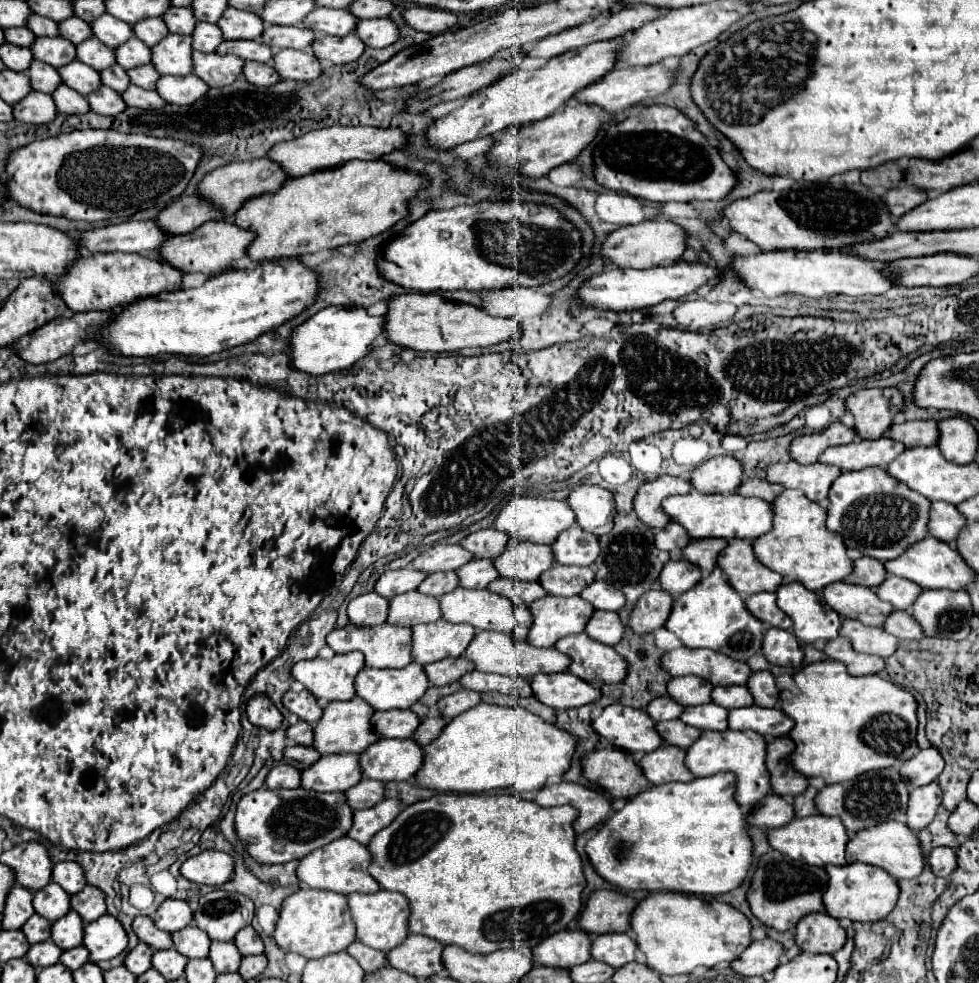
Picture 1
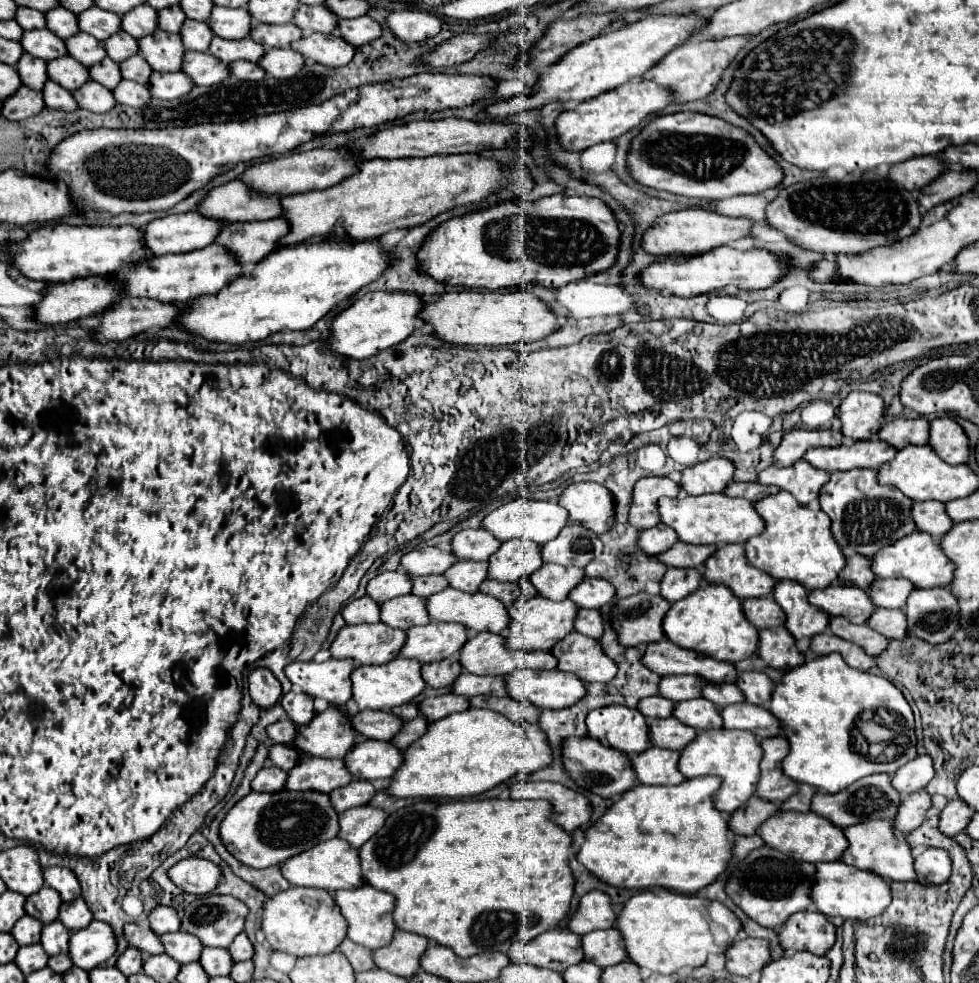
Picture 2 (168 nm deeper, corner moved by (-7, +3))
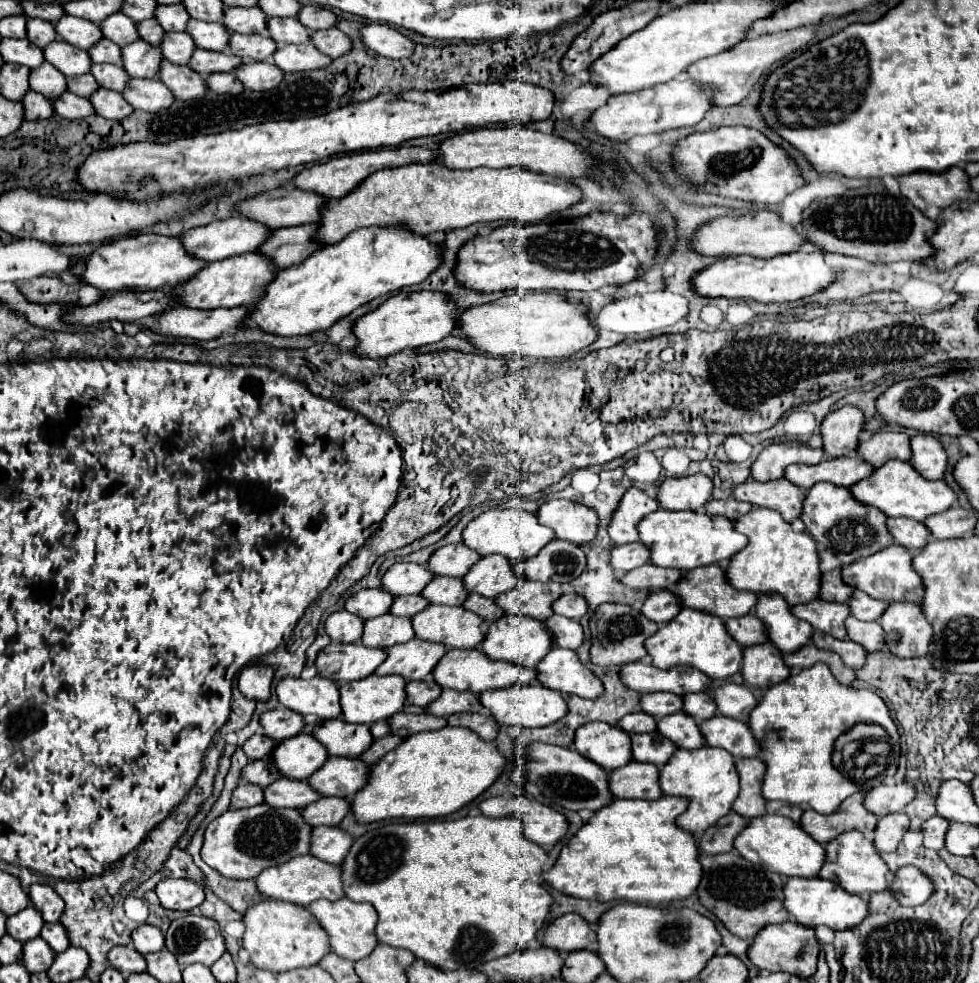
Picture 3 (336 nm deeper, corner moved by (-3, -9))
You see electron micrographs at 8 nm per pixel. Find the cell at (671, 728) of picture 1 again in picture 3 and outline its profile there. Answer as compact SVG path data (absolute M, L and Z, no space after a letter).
M658 733L630 735L632 739L632 759L638 763L652 763L662 767L670 755L676 751L670 741L662 739Z

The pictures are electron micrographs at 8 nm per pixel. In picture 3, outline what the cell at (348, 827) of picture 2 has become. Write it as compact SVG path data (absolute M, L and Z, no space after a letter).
M314 827L310 835L310 855L320 861L340 865L352 845L352 837L338 827Z

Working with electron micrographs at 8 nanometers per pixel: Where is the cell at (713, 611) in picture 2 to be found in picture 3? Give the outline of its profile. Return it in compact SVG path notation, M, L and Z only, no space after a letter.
M682 609L670 623L662 625L652 637L648 637L644 647L652 659L650 663L658 669L694 667L710 679L726 679L738 673L742 663L742 649L726 633L724 623L718 621L718 617L710 617L694 609Z

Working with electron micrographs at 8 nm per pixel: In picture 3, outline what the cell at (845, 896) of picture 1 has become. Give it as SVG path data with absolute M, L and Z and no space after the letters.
M790 877L786 879L782 891L784 891L784 909L788 911L788 915L796 923L812 929L818 925L826 925L834 931L844 931L844 929L852 929L854 925L858 925L858 921L866 917L866 901L860 899L858 895L846 893L842 887L834 885L832 881L824 881L818 877L814 879Z

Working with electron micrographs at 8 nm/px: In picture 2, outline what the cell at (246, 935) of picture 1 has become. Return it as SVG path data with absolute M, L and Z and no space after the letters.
M240 933L228 949L230 949L230 955L234 961L246 961L246 959L254 957L254 945L246 933Z

